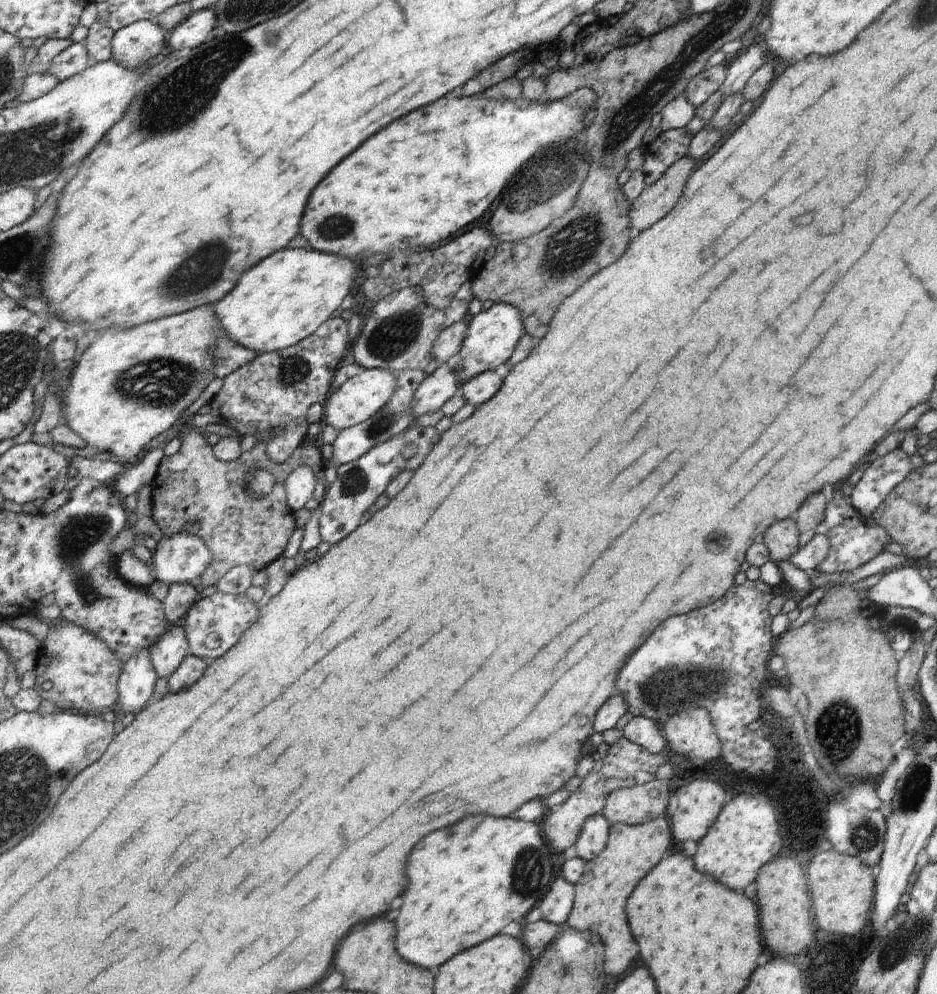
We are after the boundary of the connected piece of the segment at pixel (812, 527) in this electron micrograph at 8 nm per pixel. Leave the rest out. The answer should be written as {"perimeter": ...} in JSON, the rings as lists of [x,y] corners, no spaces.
{"perimeter":[[[819,494],[809,496],[799,510],[793,514],[794,523],[798,530],[798,546],[802,547],[815,536],[822,526],[824,510],[826,507],[825,498]]]}

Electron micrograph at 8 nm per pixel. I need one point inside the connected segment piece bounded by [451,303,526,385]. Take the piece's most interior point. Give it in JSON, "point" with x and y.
{"point":[494,333]}

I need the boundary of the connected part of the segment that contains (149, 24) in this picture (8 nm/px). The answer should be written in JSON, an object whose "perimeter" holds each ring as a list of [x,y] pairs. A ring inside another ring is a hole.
{"perimeter":[[[154,20],[134,22],[116,31],[112,59],[129,68],[145,67],[146,60],[161,54],[167,44],[167,34]]]}

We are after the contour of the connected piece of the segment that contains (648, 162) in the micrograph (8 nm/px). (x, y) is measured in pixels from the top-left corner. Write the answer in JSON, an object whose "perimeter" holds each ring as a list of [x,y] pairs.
{"perimeter":[[[687,128],[662,131],[659,136],[642,148],[643,170],[648,186],[666,175],[671,166],[690,154],[692,135]]]}

